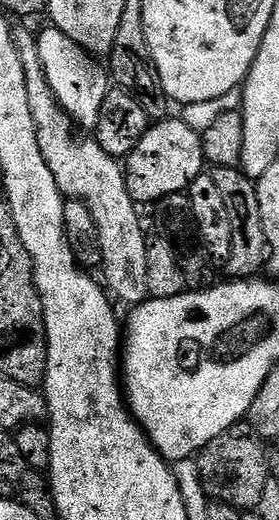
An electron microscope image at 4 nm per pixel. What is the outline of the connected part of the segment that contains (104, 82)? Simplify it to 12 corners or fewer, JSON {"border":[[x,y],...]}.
{"border":[[53,26],[37,33],[40,62],[79,129],[97,129],[112,80]]}

